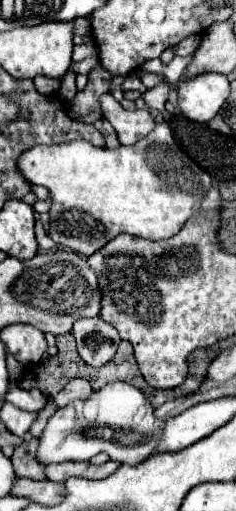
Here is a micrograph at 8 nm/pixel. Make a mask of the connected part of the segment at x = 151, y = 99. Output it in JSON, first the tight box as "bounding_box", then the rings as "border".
{"bounding_box":[141,82,172,122],"border":[[[163,82],[163,84],[159,84],[159,86],[151,88],[151,90],[147,90],[147,92],[145,92],[141,98],[145,100],[145,104],[147,104],[149,108],[159,110],[159,112],[163,114],[164,120],[169,122],[172,115],[165,109],[165,102],[167,102],[167,90],[169,90],[169,86]]]}

